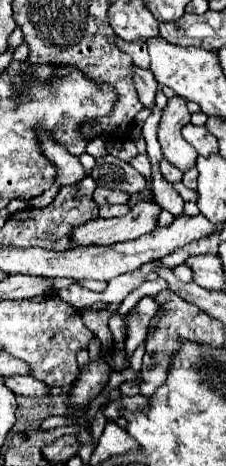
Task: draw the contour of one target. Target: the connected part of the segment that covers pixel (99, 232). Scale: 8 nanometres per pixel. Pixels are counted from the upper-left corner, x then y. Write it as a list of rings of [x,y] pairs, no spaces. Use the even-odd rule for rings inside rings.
[[[138,200],[126,216],[120,218],[96,218],[72,232],[72,240],[78,246],[92,244],[116,244],[140,238],[158,226],[162,208],[154,200]]]

